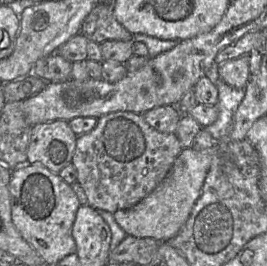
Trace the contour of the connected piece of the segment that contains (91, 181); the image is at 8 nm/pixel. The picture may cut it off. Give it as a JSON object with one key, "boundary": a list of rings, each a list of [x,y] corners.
{"boundary":[[[117,111],[97,118],[93,130],[77,136],[72,164],[77,170],[76,181],[87,196],[87,205],[95,210],[114,213],[128,209],[147,197],[167,176],[183,147],[175,133],[162,133],[151,127],[143,114]]]}

